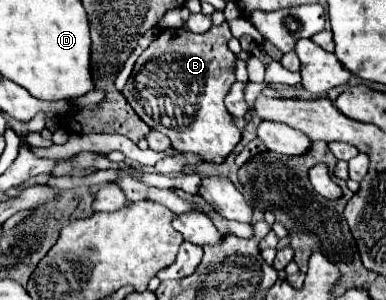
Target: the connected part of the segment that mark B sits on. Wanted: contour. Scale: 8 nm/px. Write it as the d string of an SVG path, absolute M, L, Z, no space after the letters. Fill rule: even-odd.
M228 23L210 27L200 35L184 29L166 29L140 55L122 89L140 119L148 123L150 129L170 137L172 149L192 153L212 165L220 165L242 139L242 131L224 107L224 97L236 81L236 55L228 49L230 37Z

